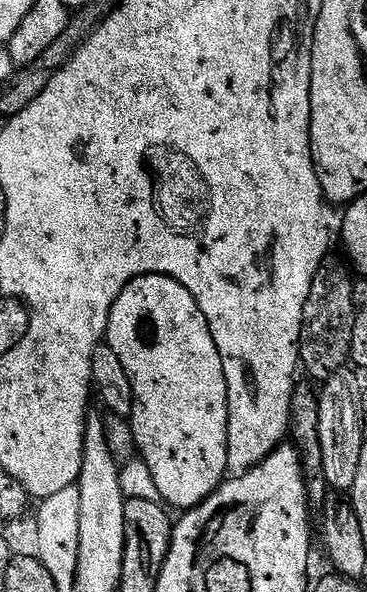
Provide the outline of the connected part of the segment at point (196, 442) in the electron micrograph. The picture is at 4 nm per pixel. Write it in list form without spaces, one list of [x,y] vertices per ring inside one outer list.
[[[135,277],[110,311],[106,344],[114,347],[130,375],[136,400],[130,418],[136,452],[150,467],[160,501],[179,511],[198,507],[224,484],[228,473],[226,375],[202,307],[172,277]]]

